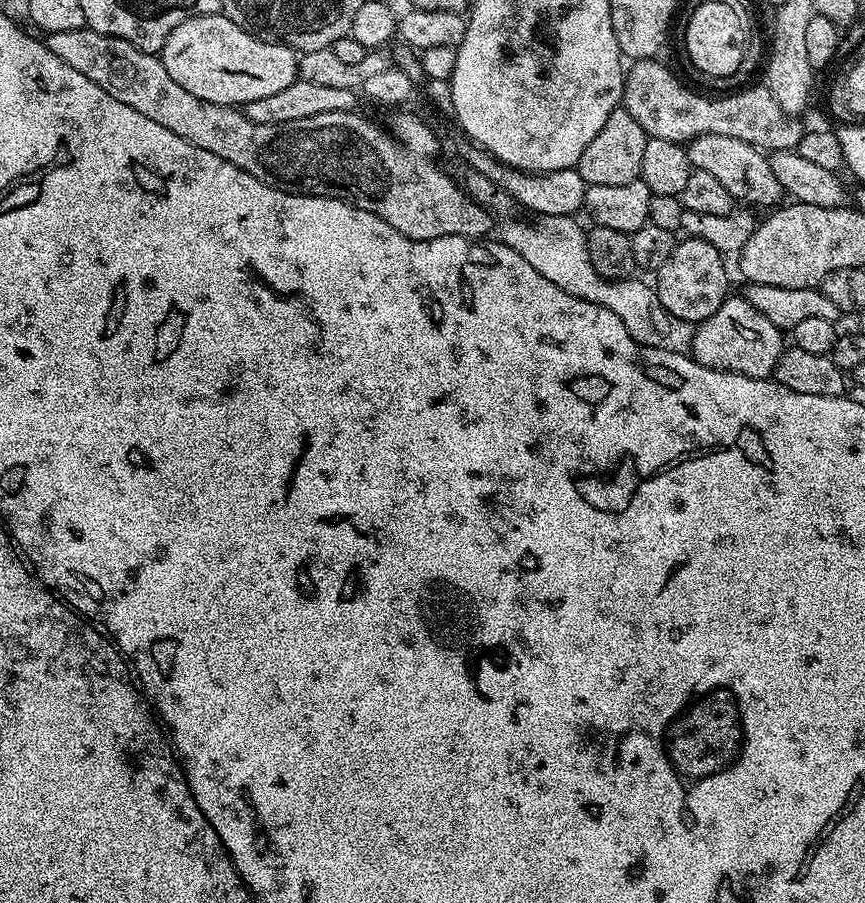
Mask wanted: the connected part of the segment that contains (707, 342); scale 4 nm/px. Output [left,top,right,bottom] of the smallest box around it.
[690,294,786,380]

